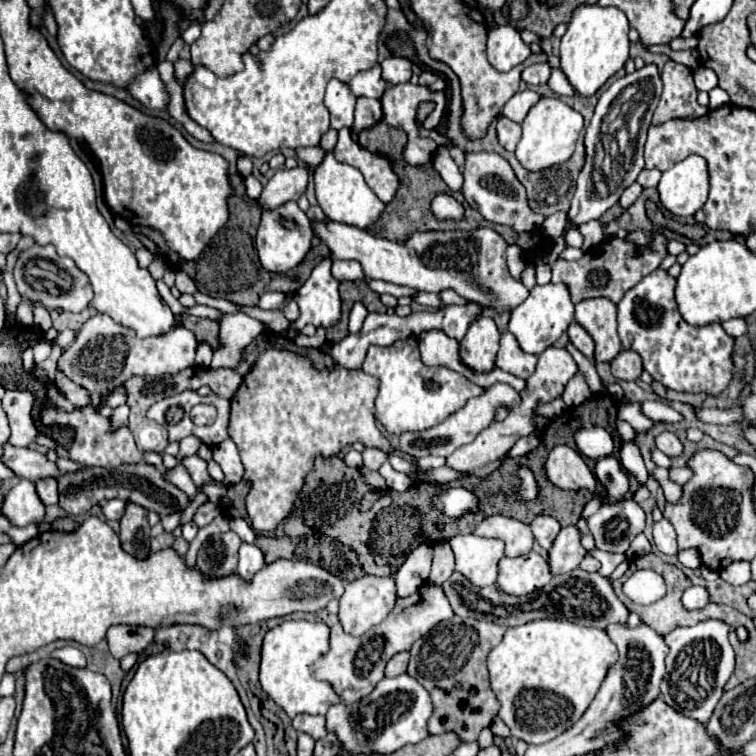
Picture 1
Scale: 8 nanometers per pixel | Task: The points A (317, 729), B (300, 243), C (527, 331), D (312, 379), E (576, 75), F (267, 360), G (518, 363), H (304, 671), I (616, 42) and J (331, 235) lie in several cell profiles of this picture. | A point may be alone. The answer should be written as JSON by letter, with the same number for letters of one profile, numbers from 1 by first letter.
{"A":1,"B":2,"C":3,"D":4,"E":5,"F":4,"G":6,"H":7,"I":5,"J":8}

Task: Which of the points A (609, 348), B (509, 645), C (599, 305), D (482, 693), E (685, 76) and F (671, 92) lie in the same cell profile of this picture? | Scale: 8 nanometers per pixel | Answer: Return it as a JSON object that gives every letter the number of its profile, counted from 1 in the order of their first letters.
{"A":1,"B":2,"C":1,"D":3,"E":4,"F":4}

